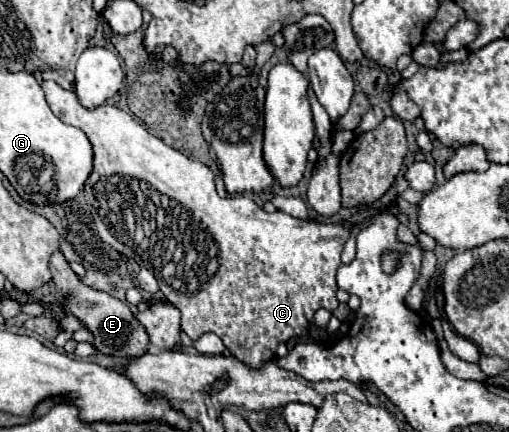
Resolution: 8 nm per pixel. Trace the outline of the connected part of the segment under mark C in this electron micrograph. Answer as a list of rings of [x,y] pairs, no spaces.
[[[43,81],[43,91],[47,97],[47,103],[51,107],[51,111],[67,125],[79,127],[81,131],[85,131],[85,135],[89,137],[91,145],[93,145],[93,155],[95,155],[95,165],[91,171],[91,177],[85,183],[83,195],[85,201],[91,209],[91,215],[95,219],[95,229],[97,235],[101,237],[101,241],[105,241],[107,245],[111,245],[113,249],[117,249],[119,253],[123,253],[125,257],[133,259],[135,263],[139,263],[141,267],[149,269],[157,281],[159,281],[159,289],[165,295],[165,299],[169,303],[173,303],[179,311],[181,311],[181,329],[195,341],[199,339],[205,331],[211,331],[215,335],[221,337],[221,341],[225,343],[225,347],[231,351],[233,357],[237,357],[241,363],[257,369],[263,363],[271,361],[275,357],[277,351],[277,343],[287,343],[293,337],[301,337],[307,333],[309,323],[313,321],[313,315],[319,307],[325,307],[329,311],[337,309],[337,299],[335,299],[335,291],[337,291],[337,283],[335,283],[335,273],[341,265],[341,251],[343,245],[349,237],[349,229],[345,229],[339,223],[319,223],[319,221],[301,221],[295,219],[283,211],[275,211],[275,213],[267,213],[263,207],[255,205],[255,201],[247,195],[233,195],[233,197],[225,197],[221,199],[215,191],[215,181],[213,181],[213,173],[207,165],[199,163],[199,161],[191,161],[185,155],[181,155],[179,151],[175,151],[173,147],[165,145],[161,139],[153,137],[141,123],[137,123],[127,111],[115,107],[115,105],[99,105],[97,109],[85,109],[79,103],[79,97],[73,89],[63,89],[61,85],[57,85],[55,81]]]

